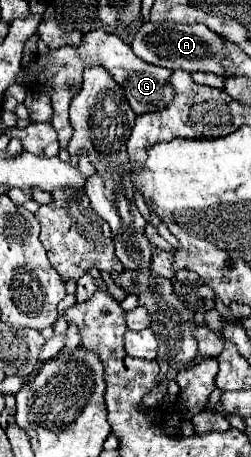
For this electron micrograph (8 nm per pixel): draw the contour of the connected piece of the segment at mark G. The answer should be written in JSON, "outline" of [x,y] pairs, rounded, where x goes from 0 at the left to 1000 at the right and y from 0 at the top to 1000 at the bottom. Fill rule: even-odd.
{"outline":[[[375,66],[351,70],[327,83],[319,101],[247,101],[231,109],[199,109],[183,123],[151,123],[151,131],[96,153],[96,175],[104,184],[120,179],[127,188],[151,188],[167,201],[183,201],[207,219],[207,236],[215,236],[215,258],[207,258],[207,276],[231,291],[239,319],[255,326],[271,322],[271,311],[291,293],[279,263],[271,263],[271,232],[295,206],[295,188],[327,188],[327,153],[335,144],[414,144],[446,171],[462,179],[478,179],[526,241],[542,249],[590,249],[590,245],[622,245],[661,236],[685,214],[693,214],[693,197],[669,179],[669,171],[685,166],[685,153],[669,149],[637,149],[637,144],[606,144],[574,131],[558,131],[526,105],[478,88],[454,74],[430,74],[414,66]]]}

